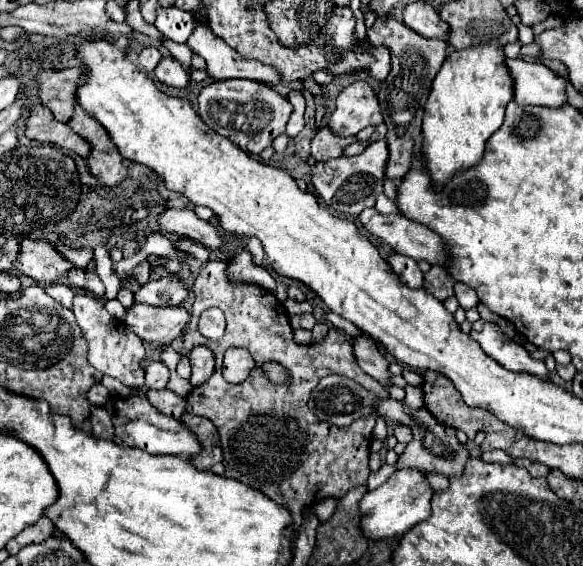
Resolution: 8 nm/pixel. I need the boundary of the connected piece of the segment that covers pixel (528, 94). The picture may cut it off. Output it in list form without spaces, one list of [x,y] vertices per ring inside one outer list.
[[[523,58],[505,60],[513,78],[513,94],[519,106],[549,106],[559,108],[567,102],[565,78],[541,62],[527,62]]]

